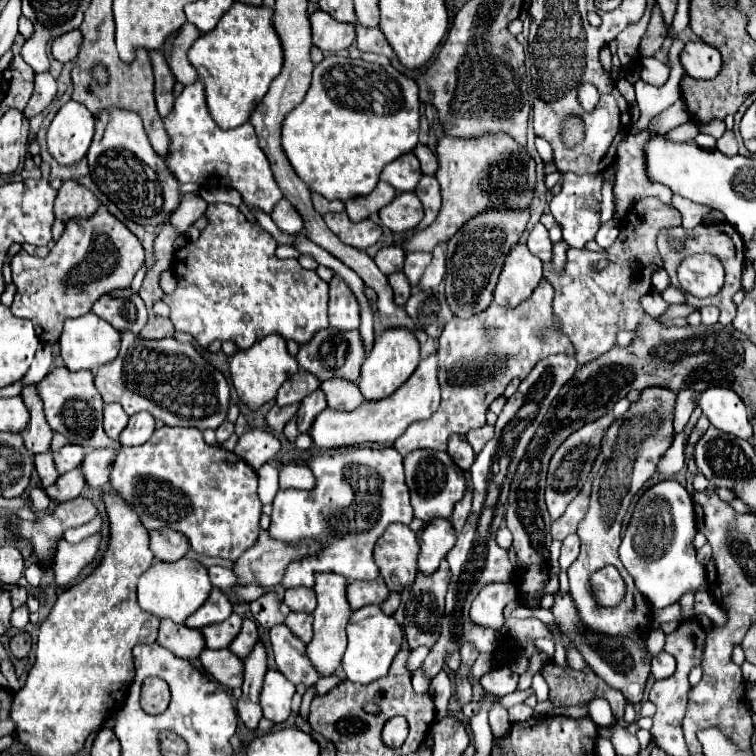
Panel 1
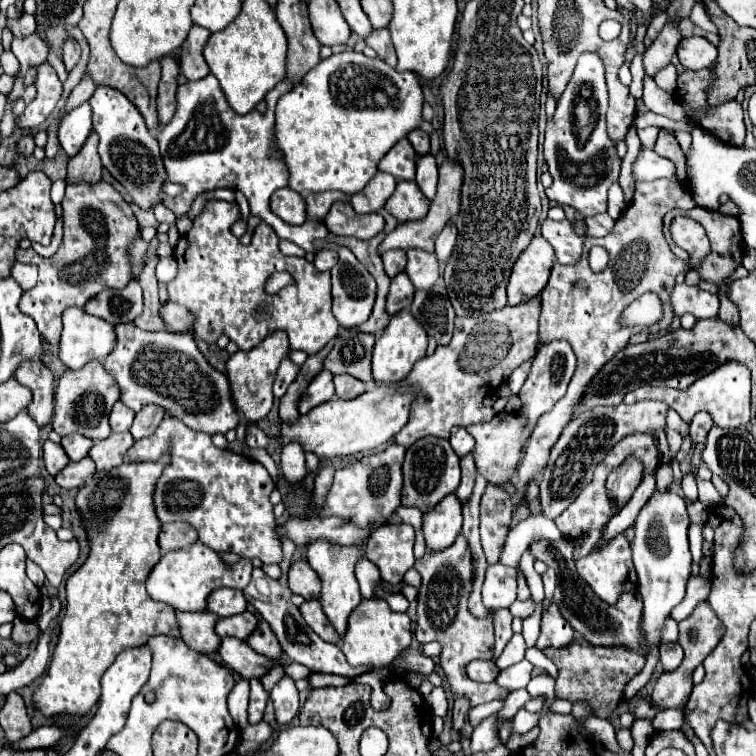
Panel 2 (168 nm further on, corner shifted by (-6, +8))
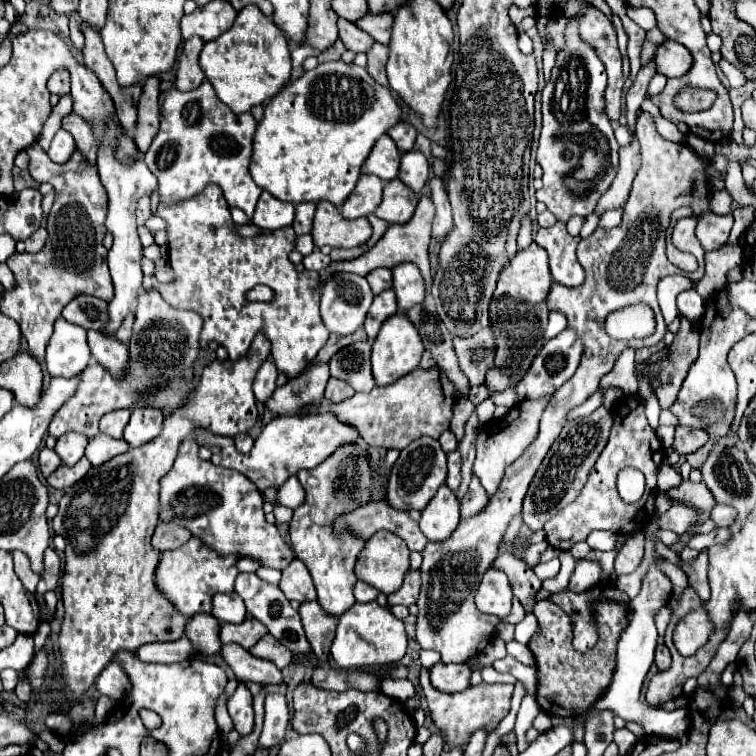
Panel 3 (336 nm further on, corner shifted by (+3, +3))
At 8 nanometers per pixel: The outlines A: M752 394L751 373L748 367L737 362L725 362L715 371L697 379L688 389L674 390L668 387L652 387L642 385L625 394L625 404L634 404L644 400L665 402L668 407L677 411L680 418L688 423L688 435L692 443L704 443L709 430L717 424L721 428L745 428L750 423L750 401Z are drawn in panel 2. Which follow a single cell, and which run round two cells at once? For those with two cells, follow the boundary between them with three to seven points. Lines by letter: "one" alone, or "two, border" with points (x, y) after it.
A: two, border (714, 423), (710, 416), (704, 410), (701, 410), (692, 417), (688, 424)

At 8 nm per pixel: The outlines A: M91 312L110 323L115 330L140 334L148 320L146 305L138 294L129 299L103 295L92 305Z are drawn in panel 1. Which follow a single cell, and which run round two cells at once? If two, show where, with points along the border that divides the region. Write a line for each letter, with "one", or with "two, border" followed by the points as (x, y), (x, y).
A: one

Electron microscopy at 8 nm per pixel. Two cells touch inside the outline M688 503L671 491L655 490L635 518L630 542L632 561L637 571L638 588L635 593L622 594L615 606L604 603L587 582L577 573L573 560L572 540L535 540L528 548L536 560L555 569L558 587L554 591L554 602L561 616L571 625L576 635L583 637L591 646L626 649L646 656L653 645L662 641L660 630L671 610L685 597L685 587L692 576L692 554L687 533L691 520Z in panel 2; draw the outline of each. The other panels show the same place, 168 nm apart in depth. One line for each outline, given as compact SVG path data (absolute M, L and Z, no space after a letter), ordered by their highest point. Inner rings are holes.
M655 490L635 518L632 529L634 536L630 542L632 561L637 571L637 592L643 601L642 631L645 632L645 648L648 653L653 645L662 641L660 630L671 610L685 597L685 587L692 576L692 554L689 550L687 533L691 520L688 503L671 491Z
M535 540L528 548L536 560L542 561L548 567L555 569L558 587L554 591L554 602L561 616L571 625L576 635L583 637L591 646L626 649L636 654L646 656L645 632L642 631L643 601L640 594L622 594L615 606L604 603L587 582L577 573L573 560L574 542L572 540Z

